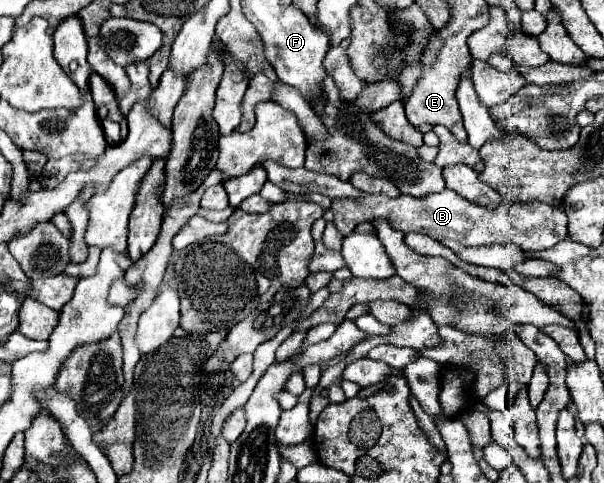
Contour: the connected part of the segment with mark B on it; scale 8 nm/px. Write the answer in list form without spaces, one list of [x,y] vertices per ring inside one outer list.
[[[443,189],[441,193],[425,195],[423,199],[415,199],[411,195],[399,195],[391,199],[383,193],[379,195],[363,195],[361,199],[334,199],[331,209],[333,222],[337,229],[347,237],[359,223],[369,219],[387,219],[393,229],[409,233],[425,233],[433,239],[457,239],[463,245],[493,245],[493,243],[515,243],[523,251],[545,251],[555,243],[567,239],[567,215],[561,209],[553,209],[547,203],[501,203],[495,209],[481,207],[477,203],[469,203],[461,195],[451,189]]]

